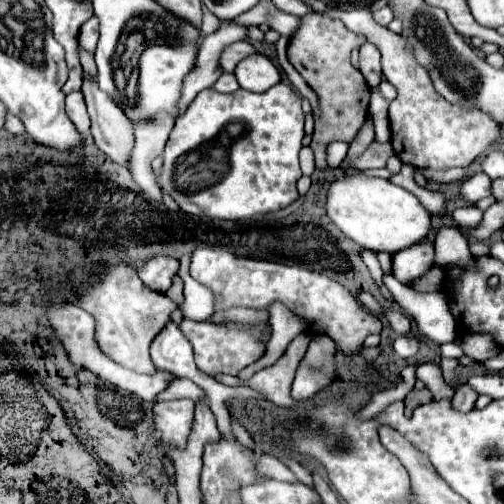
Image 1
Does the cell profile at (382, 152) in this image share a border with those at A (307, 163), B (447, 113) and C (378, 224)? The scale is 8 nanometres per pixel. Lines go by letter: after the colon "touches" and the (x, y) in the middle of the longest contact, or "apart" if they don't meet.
A: apart
B: touches (392, 147)
C: touches (355, 169)

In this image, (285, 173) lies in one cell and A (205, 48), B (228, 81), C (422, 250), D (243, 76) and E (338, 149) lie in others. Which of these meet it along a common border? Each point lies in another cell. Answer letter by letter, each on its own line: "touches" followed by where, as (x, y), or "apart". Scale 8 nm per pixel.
A: touches (194, 98)
B: touches (224, 92)
C: apart
D: touches (259, 92)
E: apart

